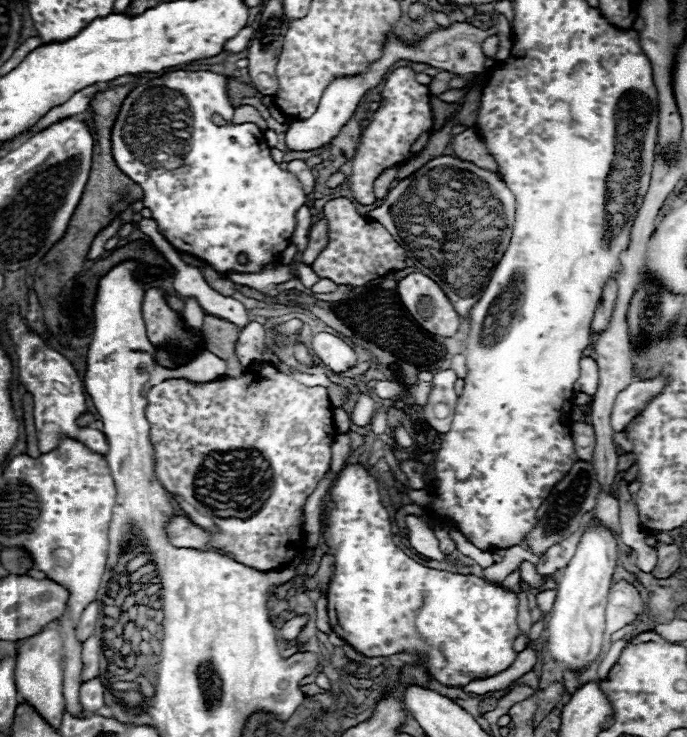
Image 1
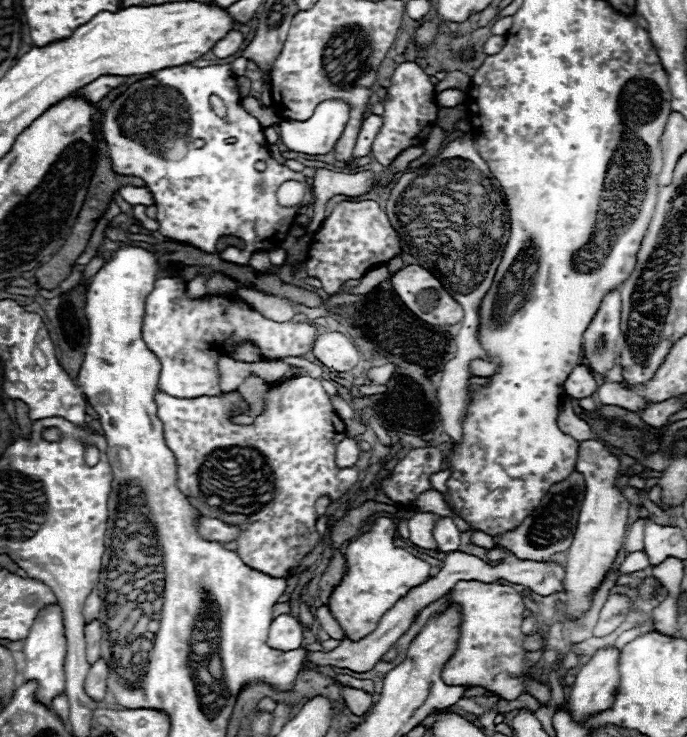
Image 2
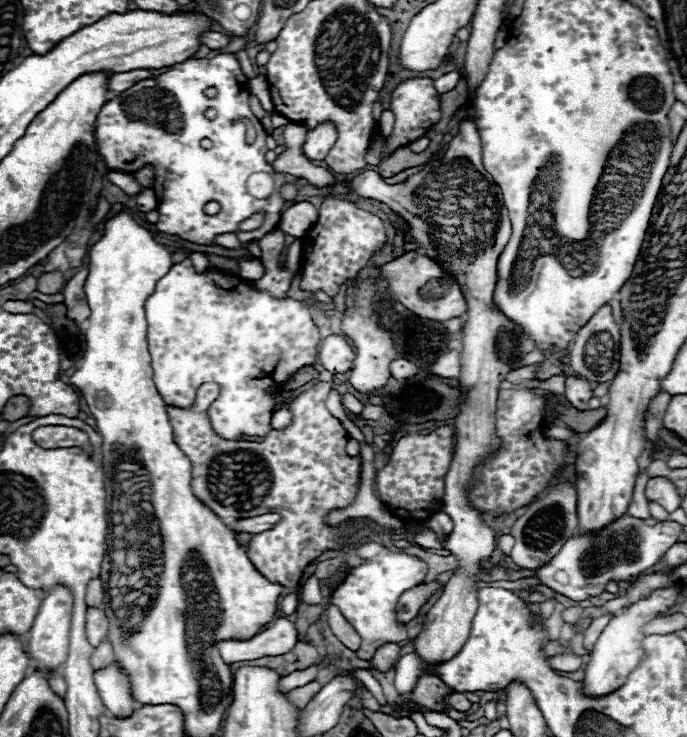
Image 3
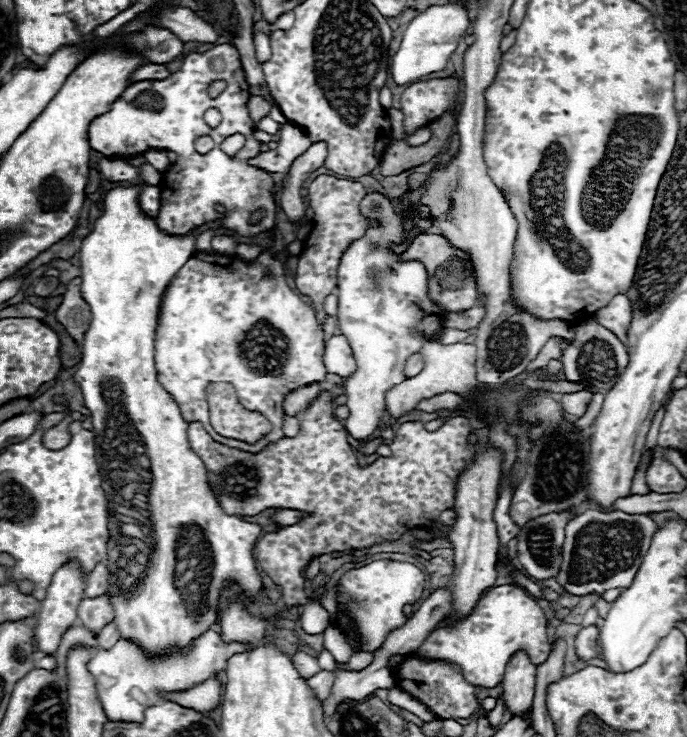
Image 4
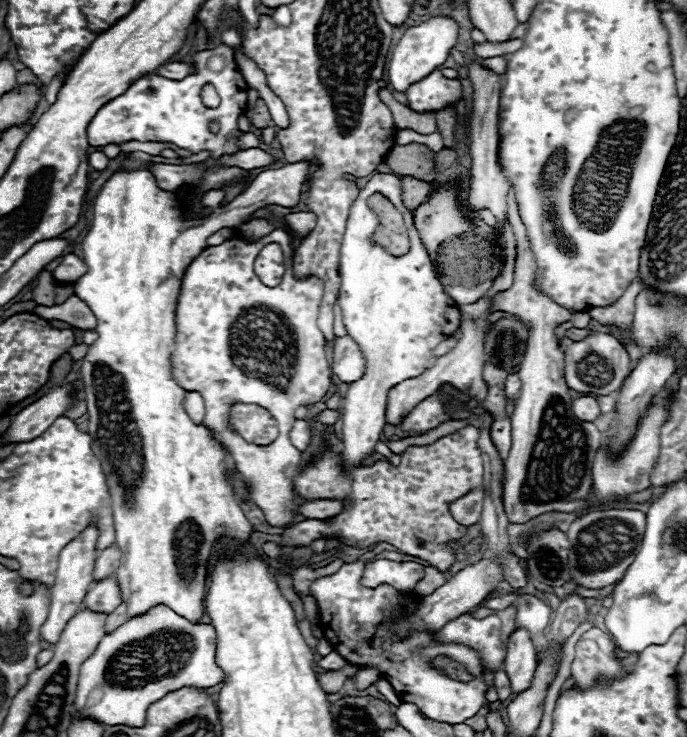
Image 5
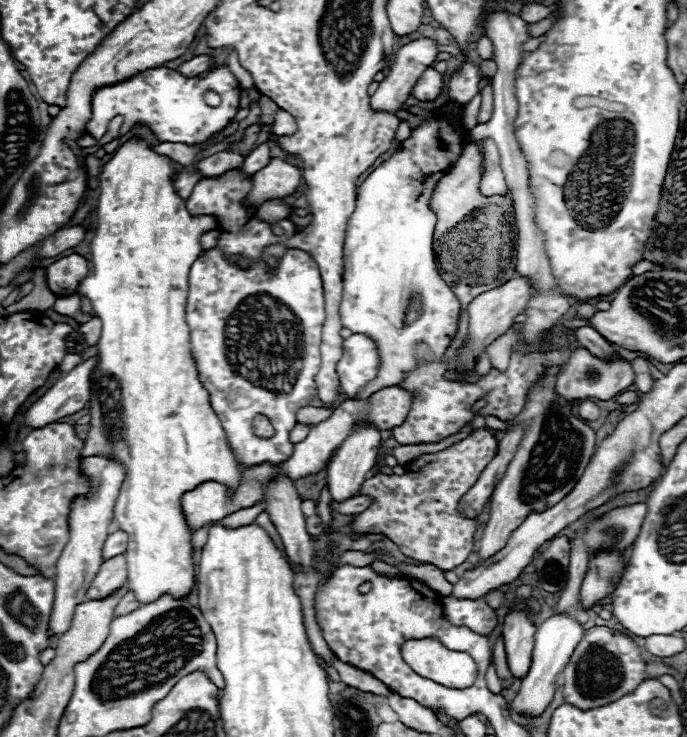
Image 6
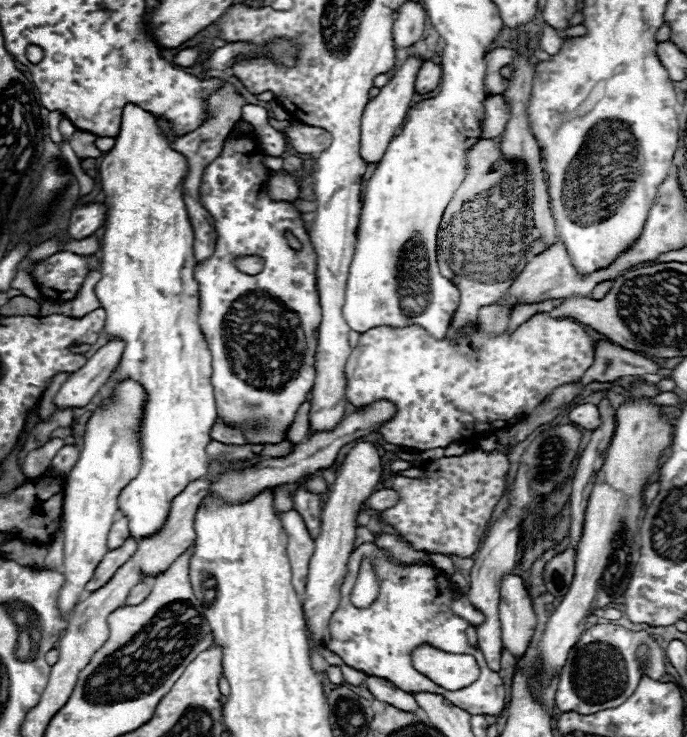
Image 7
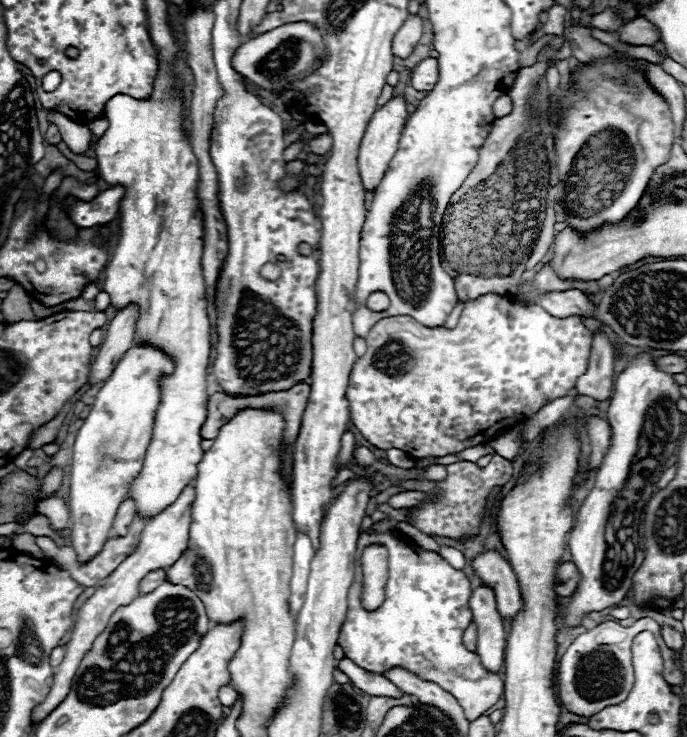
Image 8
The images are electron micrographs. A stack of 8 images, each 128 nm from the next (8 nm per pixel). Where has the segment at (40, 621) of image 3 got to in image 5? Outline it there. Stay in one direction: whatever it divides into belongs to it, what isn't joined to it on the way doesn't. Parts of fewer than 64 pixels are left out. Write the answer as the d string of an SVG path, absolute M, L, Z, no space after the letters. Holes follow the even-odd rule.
M88 526L86 530L82 530L82 534L78 534L70 544L66 544L58 556L58 570L56 570L56 580L50 588L50 610L48 610L48 618L40 628L40 636L42 640L54 644L58 642L62 630L66 628L66 622L78 612L90 584L94 582L92 572L94 572L94 562L96 562L96 540L98 540L98 528L96 526Z

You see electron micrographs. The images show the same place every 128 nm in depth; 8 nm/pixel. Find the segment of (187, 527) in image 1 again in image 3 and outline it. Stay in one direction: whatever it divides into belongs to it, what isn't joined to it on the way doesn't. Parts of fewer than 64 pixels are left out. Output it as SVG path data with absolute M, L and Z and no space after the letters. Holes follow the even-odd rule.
M262 514L262 516L254 516L254 518L246 518L240 522L232 522L230 528L236 532L250 532L250 534L258 534L264 530L274 528L280 522L278 514Z

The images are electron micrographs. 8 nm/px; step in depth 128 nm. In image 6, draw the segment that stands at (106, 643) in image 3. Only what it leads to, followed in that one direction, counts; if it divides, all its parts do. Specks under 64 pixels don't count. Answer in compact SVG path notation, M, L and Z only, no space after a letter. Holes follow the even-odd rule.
M128 592L128 594L126 594L126 596L122 596L122 600L118 602L118 606L116 606L116 610L114 610L114 616L122 616L122 614L128 614L128 612L136 610L138 606L140 606L140 602L136 600L134 592Z

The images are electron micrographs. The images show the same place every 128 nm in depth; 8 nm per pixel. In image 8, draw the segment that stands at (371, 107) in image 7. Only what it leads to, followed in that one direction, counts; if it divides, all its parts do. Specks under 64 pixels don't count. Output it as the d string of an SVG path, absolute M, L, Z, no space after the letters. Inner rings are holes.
M402 96L388 100L384 106L380 106L374 112L374 116L372 116L372 120L370 120L370 124L366 128L366 134L362 138L360 158L358 158L360 178L362 178L362 186L364 186L366 192L374 194L374 190L378 188L378 182L384 178L384 174L388 170L388 164L390 164L390 158L398 150L398 140L400 140L400 134L402 134L406 118L408 118L408 112L406 112L406 102L404 102Z

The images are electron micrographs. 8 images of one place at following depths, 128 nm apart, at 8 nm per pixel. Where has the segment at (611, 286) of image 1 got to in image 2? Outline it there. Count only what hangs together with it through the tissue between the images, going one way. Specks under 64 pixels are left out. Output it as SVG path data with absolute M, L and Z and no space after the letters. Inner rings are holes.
M612 290L602 300L598 314L582 334L584 364L598 376L606 376L616 362L620 338L620 292Z

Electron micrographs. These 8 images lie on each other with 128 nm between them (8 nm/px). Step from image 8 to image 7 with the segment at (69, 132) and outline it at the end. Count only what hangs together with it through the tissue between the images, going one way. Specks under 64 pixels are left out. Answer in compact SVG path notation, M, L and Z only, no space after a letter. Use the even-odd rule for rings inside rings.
M74 130L74 134L68 138L72 150L82 160L84 158L98 158L98 156L102 156L102 152L94 146L94 140L96 140L96 136L92 132L86 132L86 130Z

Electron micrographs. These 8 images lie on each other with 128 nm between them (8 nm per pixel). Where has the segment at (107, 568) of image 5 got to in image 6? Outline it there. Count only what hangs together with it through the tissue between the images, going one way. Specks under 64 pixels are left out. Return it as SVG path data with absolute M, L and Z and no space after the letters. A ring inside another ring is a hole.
M114 530L108 538L106 538L106 544L104 544L104 550L102 550L102 556L104 560L112 558L112 556L118 556L126 550L126 532L124 530Z

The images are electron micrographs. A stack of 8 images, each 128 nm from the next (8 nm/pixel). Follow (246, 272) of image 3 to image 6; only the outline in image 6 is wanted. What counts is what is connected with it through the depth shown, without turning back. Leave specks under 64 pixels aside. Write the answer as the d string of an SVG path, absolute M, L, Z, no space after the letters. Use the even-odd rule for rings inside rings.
M276 198L276 200L266 200L266 202L260 204L258 210L256 210L256 214L258 214L260 218L266 218L266 220L270 220L270 222L280 220L280 218L286 218L286 216L292 214L292 212L296 212L296 210L292 210L292 208L290 208L284 200L280 200L280 198Z

